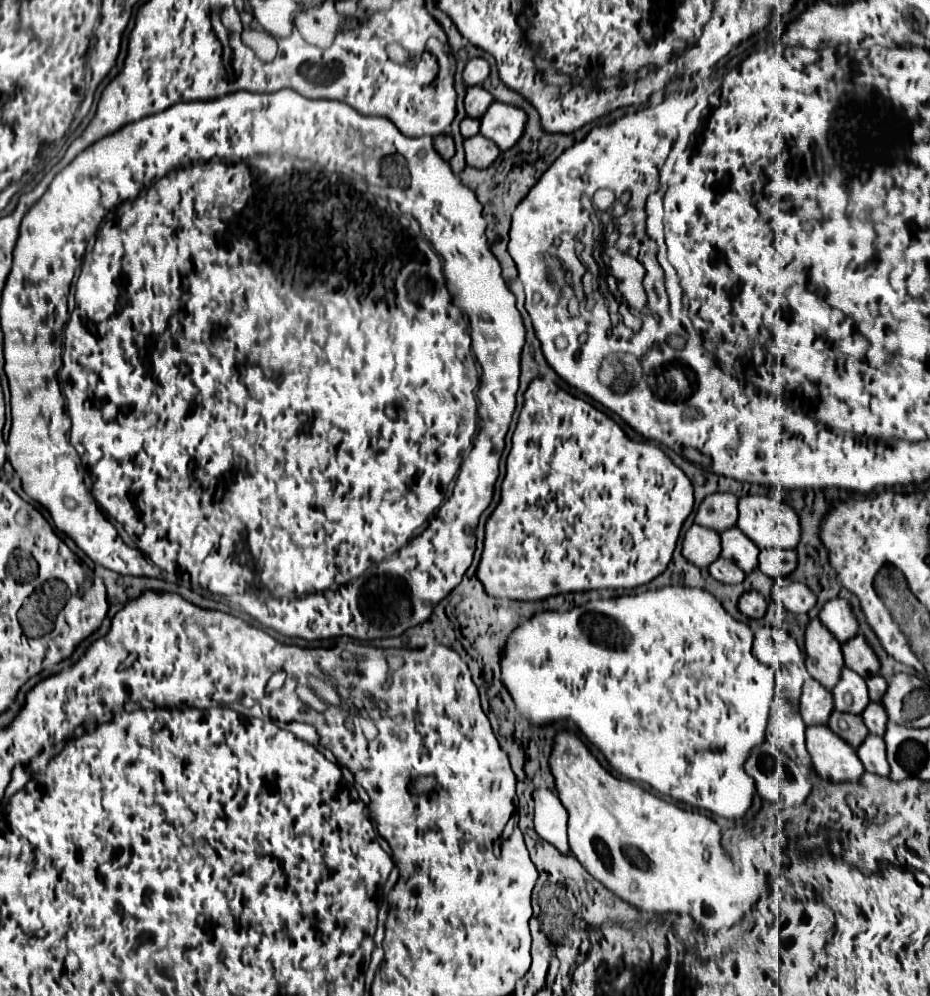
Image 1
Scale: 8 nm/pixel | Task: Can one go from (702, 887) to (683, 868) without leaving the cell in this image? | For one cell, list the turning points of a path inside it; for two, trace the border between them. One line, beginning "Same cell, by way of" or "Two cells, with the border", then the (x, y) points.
Same cell, by way of (700, 887)

